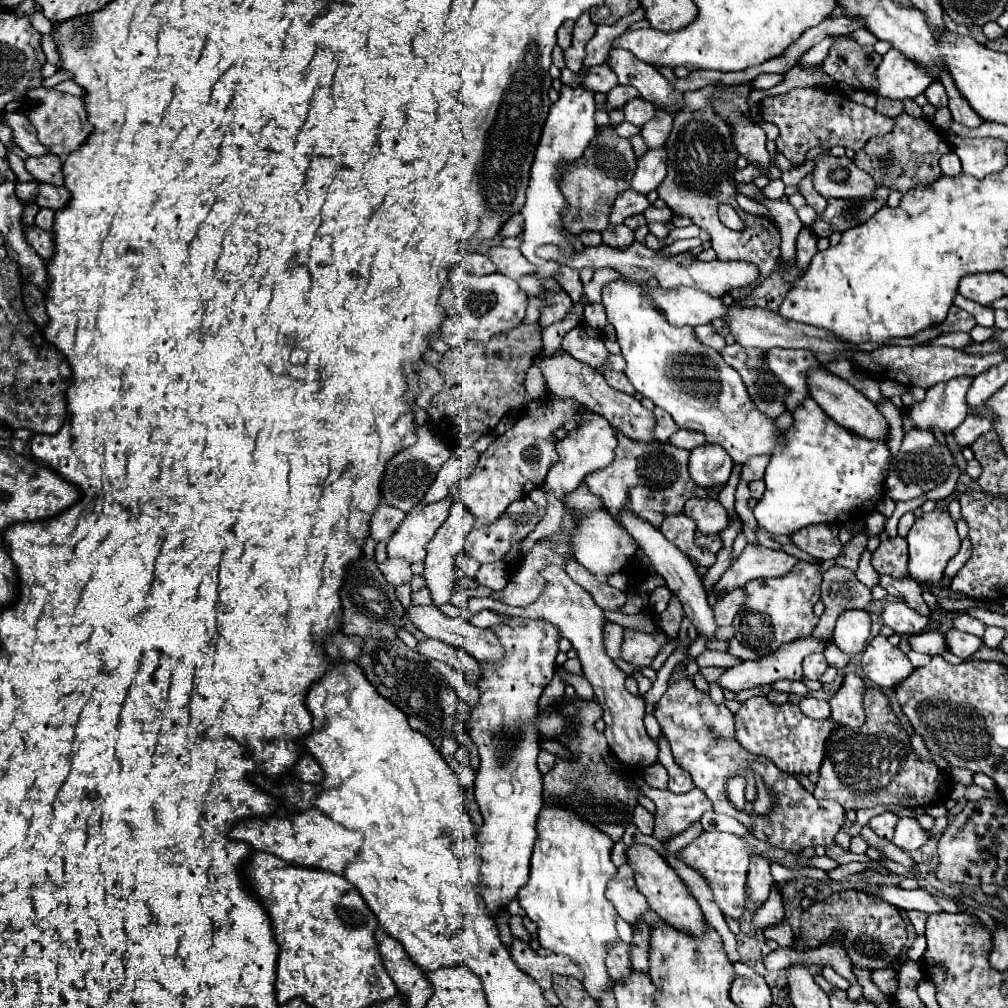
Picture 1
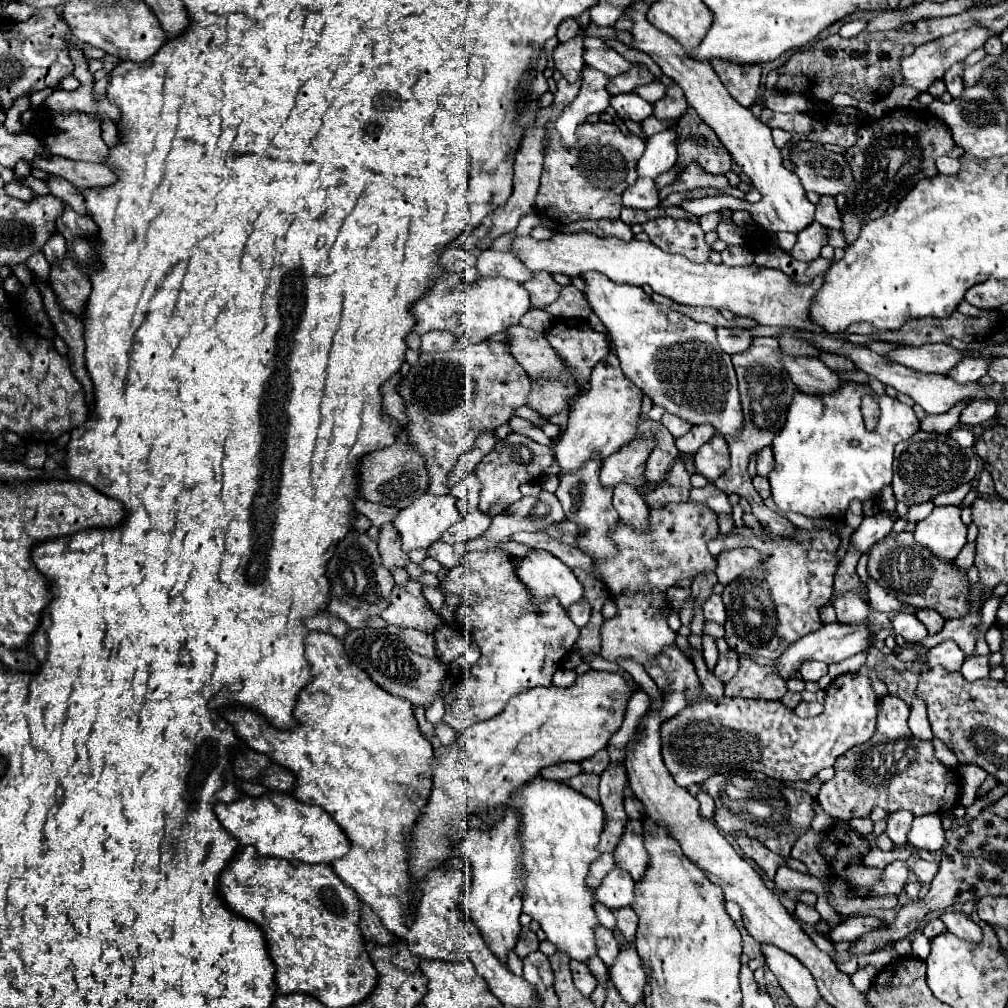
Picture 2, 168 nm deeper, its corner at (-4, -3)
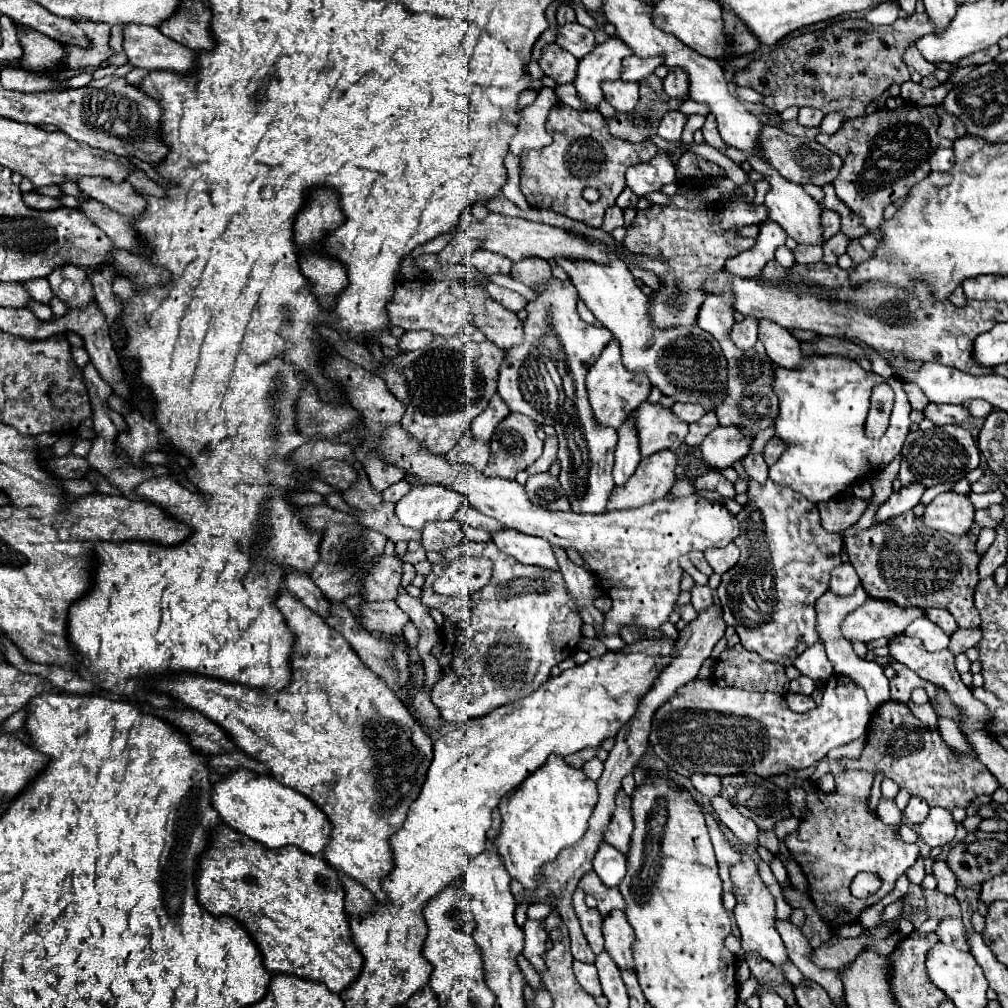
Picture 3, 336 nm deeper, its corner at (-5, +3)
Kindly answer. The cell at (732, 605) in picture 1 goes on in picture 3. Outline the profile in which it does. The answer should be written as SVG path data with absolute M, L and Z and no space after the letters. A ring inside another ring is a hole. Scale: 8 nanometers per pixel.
M693 586L693 590L691 590L691 604L695 606L695 610L697 612L701 612L701 610L707 610L709 606L713 606L713 592L711 592L711 588L709 586Z

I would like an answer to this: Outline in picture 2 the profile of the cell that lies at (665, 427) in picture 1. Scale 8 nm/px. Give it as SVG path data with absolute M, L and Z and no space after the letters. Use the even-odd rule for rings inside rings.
M668 412L662 416L662 420L660 420L660 422L670 430L670 434L672 434L674 438L684 436L684 434L692 428L692 424L690 424L690 422L686 422L686 420L682 420L682 418L674 416L674 414L668 414Z

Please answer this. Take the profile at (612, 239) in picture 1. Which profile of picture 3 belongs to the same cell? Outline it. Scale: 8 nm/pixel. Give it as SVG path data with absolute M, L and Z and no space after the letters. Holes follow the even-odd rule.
M611 206L607 212L605 212L605 220L601 224L601 230L605 232L613 232L615 228L621 228L623 226L623 210L619 206Z

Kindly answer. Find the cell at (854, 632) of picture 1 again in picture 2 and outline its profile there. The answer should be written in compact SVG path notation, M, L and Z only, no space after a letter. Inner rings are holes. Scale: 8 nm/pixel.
M856 592L838 594L832 600L832 606L836 610L838 622L844 622L844 624L860 624L860 622L866 622L868 620L870 606Z

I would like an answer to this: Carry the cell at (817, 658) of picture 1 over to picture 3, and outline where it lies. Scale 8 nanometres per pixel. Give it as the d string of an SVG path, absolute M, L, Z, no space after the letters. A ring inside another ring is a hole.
M817 642L811 648L807 648L805 652L801 652L797 656L797 660L795 660L795 668L801 674L805 674L805 676L809 676L813 680L817 680L817 678L829 680L831 674L833 674L833 666L831 666L821 642Z

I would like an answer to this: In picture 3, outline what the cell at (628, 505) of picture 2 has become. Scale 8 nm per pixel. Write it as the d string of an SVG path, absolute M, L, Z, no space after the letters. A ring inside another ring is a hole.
M629 416L629 420L617 430L619 434L619 442L617 442L617 450L615 450L615 468L613 468L613 478L617 486L623 486L629 476L635 472L641 456L639 456L639 448L637 448L637 432L633 428L633 418Z

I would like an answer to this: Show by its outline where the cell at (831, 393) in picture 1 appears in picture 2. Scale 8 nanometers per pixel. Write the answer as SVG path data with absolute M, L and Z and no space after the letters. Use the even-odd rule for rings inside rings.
M782 352L780 362L784 364L788 376L798 386L798 390L806 394L830 394L836 388L840 388L840 380L836 372L832 372L818 358L808 358L808 356L794 358Z

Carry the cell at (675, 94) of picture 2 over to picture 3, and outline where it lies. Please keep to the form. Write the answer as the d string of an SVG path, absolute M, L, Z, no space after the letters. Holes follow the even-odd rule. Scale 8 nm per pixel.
M671 70L665 78L663 78L663 88L665 94L669 98L685 98L687 96L687 88L689 88L689 80L687 74L683 70Z

